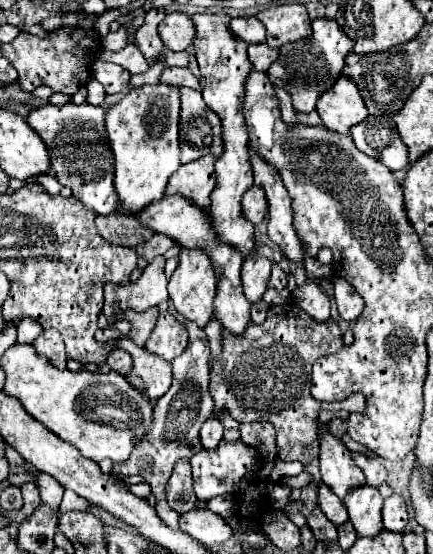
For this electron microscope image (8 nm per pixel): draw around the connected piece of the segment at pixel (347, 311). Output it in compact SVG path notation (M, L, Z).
M335 278L334 295L335 301L338 302L340 318L352 322L362 314L362 308L364 308L362 296L354 290L354 286L350 286L350 282L346 282L344 278Z

